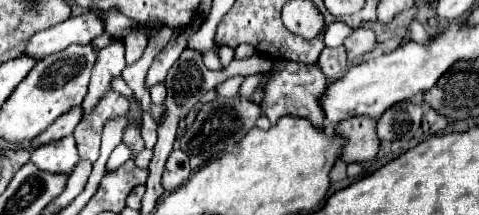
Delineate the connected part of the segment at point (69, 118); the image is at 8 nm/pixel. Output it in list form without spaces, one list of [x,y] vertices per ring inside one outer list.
[[[73,108],[65,116],[59,116],[57,124],[51,124],[51,128],[47,128],[41,136],[37,136],[37,140],[31,140],[31,150],[37,146],[43,146],[43,144],[49,144],[57,138],[71,136],[75,126],[79,124],[79,120],[81,120],[81,108]]]

